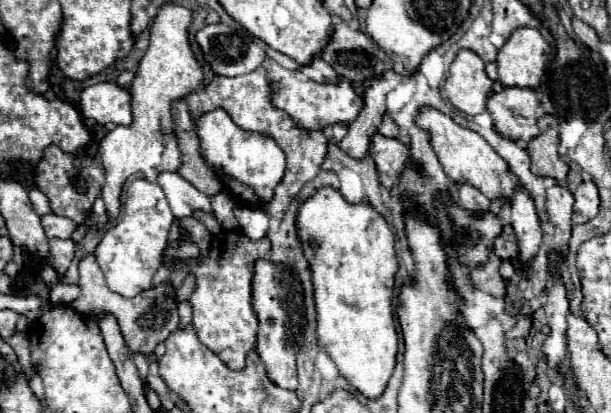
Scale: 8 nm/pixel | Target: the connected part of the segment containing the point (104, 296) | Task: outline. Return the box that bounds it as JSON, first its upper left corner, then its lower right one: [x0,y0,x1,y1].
[70,255,180,355]

